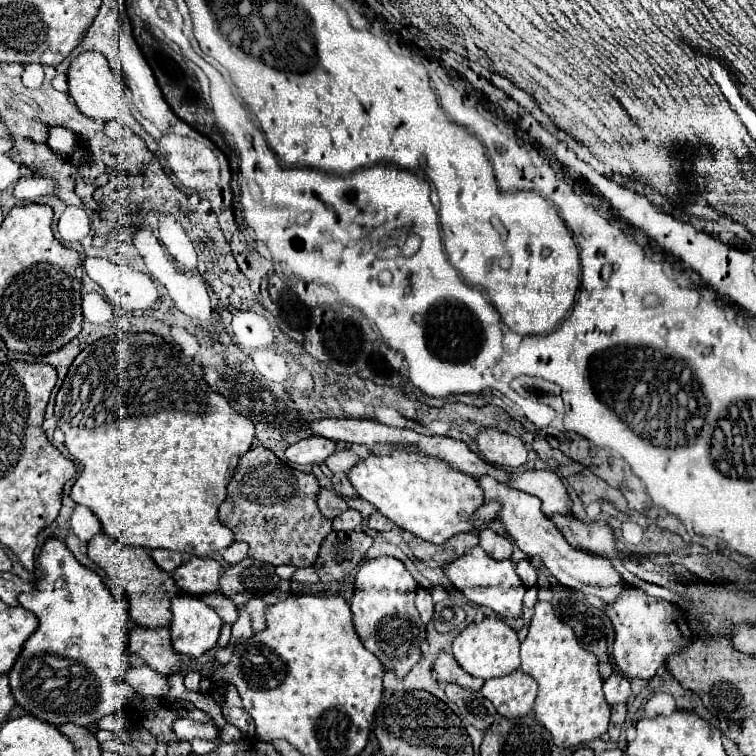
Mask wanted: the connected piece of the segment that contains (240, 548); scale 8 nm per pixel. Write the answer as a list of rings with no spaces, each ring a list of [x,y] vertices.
[[[234,541],[226,551],[224,551],[224,561],[226,563],[230,563],[230,565],[236,565],[236,563],[240,563],[244,557],[246,557],[246,553],[248,553],[248,545],[246,543],[238,543],[238,541]]]

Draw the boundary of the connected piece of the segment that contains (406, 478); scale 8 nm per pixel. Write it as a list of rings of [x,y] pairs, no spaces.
[[[394,453],[388,457],[368,455],[348,473],[356,493],[372,503],[394,525],[434,545],[446,543],[458,533],[474,533],[472,515],[482,507],[484,497],[474,477],[464,475],[438,459]]]

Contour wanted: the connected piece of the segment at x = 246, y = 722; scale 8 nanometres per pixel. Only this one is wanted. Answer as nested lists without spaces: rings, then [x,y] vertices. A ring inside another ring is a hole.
[[[229,683],[224,705],[222,705],[222,714],[228,723],[239,728],[243,736],[253,737],[255,735],[254,721],[245,712],[236,687]]]

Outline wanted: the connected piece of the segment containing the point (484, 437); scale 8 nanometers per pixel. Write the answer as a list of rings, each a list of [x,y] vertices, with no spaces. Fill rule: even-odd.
[[[484,429],[478,435],[478,447],[482,457],[496,467],[516,469],[526,463],[526,447],[520,437],[512,437],[498,429]]]

